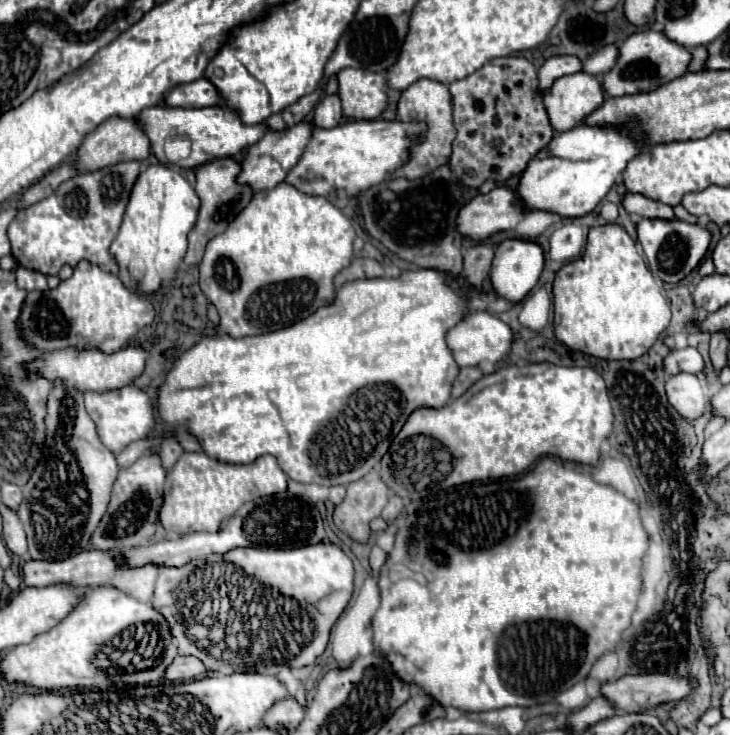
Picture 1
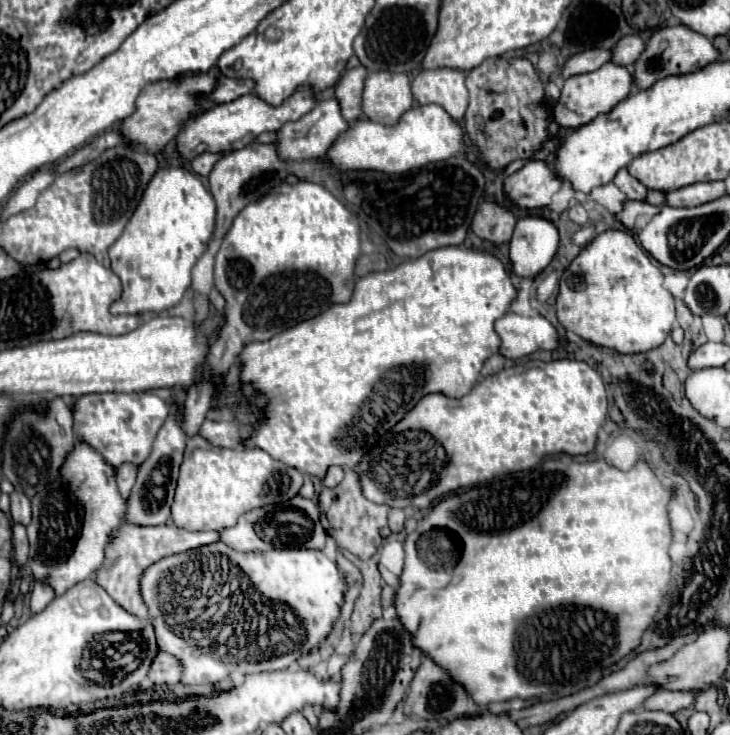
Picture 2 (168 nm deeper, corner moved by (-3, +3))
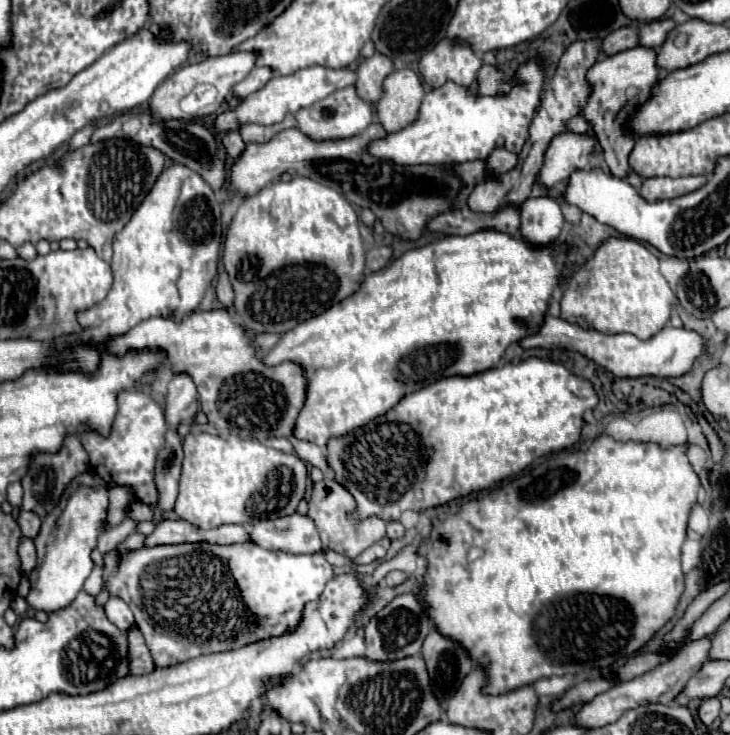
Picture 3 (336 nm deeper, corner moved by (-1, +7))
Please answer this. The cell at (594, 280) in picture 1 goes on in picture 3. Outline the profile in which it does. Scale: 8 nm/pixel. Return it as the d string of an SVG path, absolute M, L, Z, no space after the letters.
M613 237L573 275L561 299L561 317L581 329L595 329L609 335L631 333L639 339L649 339L667 325L673 297L671 287L659 271L657 257L635 239Z

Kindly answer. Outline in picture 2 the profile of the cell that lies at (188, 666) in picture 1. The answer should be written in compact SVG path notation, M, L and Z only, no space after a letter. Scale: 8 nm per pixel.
M157 653L149 671L149 679L157 687L163 687L163 685L173 687L181 683L181 677L183 677L183 665L179 665L179 661L169 653Z

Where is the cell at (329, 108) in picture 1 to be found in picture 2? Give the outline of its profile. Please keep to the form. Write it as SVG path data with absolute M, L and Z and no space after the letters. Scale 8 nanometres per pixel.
M355 67L343 73L335 87L335 99L339 101L343 109L343 117L347 117L349 123L357 121L361 115L361 91L363 91L363 79L367 75L365 67Z

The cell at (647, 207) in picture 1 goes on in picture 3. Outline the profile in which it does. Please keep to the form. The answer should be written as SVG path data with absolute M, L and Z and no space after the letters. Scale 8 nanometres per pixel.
M637 45L633 49L627 49L627 51L621 51L617 55L597 61L587 73L587 79L593 85L593 91L589 95L587 107L583 109L583 115L593 125L599 145L603 147L605 161L611 169L611 173L617 177L627 177L627 173L631 171L627 159L629 159L629 153L637 139L637 133L627 129L627 117L631 119L633 113L645 101L649 101L651 89L661 79L661 69L657 67L657 53L659 53L659 49L649 49L649 47Z

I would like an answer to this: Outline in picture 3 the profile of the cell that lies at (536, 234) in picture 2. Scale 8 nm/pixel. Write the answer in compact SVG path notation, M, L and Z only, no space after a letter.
M529 197L521 205L521 235L531 245L551 245L563 229L563 213L551 197Z

